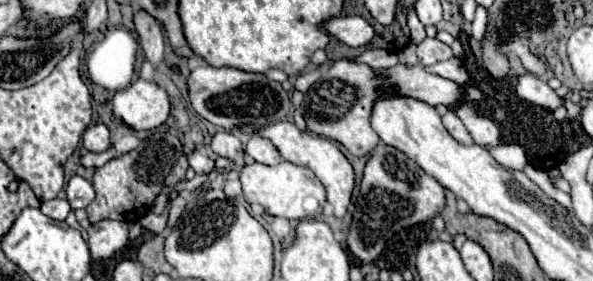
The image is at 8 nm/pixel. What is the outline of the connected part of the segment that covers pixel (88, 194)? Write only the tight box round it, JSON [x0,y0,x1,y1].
[66,175,94,209]

